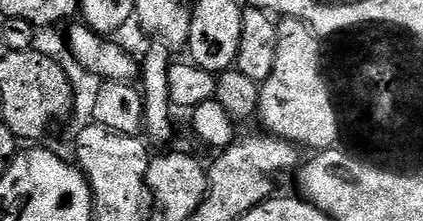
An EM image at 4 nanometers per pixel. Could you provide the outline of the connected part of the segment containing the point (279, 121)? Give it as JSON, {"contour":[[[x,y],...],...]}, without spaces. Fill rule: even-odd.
{"contour":[[[297,17],[283,18],[277,24],[278,55],[274,55],[274,71],[270,79],[259,86],[260,103],[258,121],[271,136],[291,141],[305,150],[323,151],[333,148],[340,137],[342,124],[333,120],[328,97],[319,74],[316,73],[316,59],[322,54],[321,38],[312,31],[311,25],[299,21]]]}

